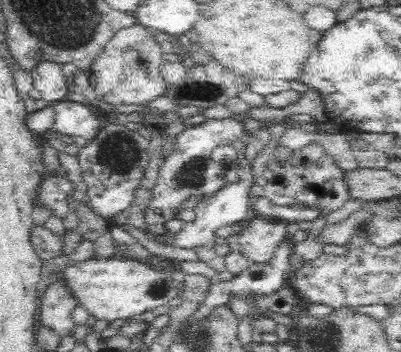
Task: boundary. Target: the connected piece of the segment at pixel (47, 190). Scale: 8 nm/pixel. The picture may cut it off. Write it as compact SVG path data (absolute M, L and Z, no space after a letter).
M46 177L40 184L39 204L57 220L63 220L69 214L67 194L73 190L72 182L66 178Z

